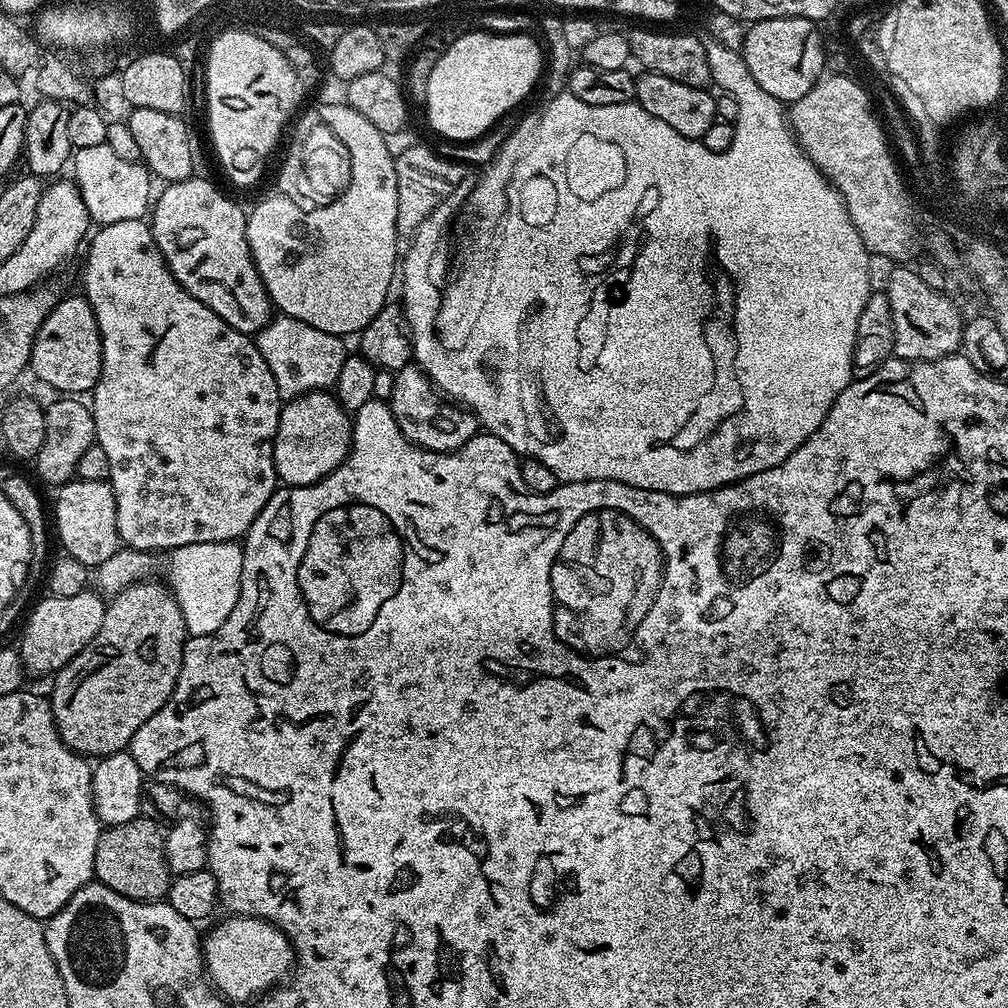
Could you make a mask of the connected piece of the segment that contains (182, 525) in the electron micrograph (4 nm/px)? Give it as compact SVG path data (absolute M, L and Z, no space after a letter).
M143 219L114 222L97 227L95 232L91 237L92 245L91 240L87 245L88 257L84 260L82 288L82 294L94 310L94 318L98 322L102 338L102 370L95 388L90 393L90 407L96 427L96 443L102 446L102 450L106 450L106 458L110 458L108 480L114 490L114 502L118 510L120 543L140 552L167 554L173 548L190 546L194 542L239 541L248 535L254 518L258 518L258 514L278 487L272 457L272 441L276 439L282 407L278 382L274 382L274 374L270 374L266 358L262 358L255 339L249 333L234 330L234 326L222 322L222 318L218 318L218 314L214 314L210 306L198 302L198 298L191 296L177 282L154 242L151 223Z

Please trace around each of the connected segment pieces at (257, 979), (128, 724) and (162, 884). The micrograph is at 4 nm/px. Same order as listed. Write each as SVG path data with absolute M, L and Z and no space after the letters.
M256 916L228 918L225 924L210 929L203 937L202 953L207 979L213 989L229 1002L252 1002L263 997L269 990L275 989L294 968L292 942L285 938L276 925Z
M152 578L142 580L115 593L107 601L98 634L94 634L94 638L66 667L55 673L56 685L52 688L50 703L56 729L64 745L85 758L125 751L134 734L138 734L138 726L142 726L146 718L154 718L154 714L166 706L178 682L184 645L190 639L186 618L182 618L182 610L167 583L155 584L154 581Z
M147 815L135 816L130 822L122 822L105 827L98 838L98 850L94 850L94 876L97 881L110 890L122 894L131 900L160 902L168 895L168 885L172 882L173 873L168 870L168 859L164 853L165 833L155 824L155 819L147 820Z

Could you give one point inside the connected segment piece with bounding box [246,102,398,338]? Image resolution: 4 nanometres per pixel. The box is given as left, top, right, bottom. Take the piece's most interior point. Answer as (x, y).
(333, 270)

